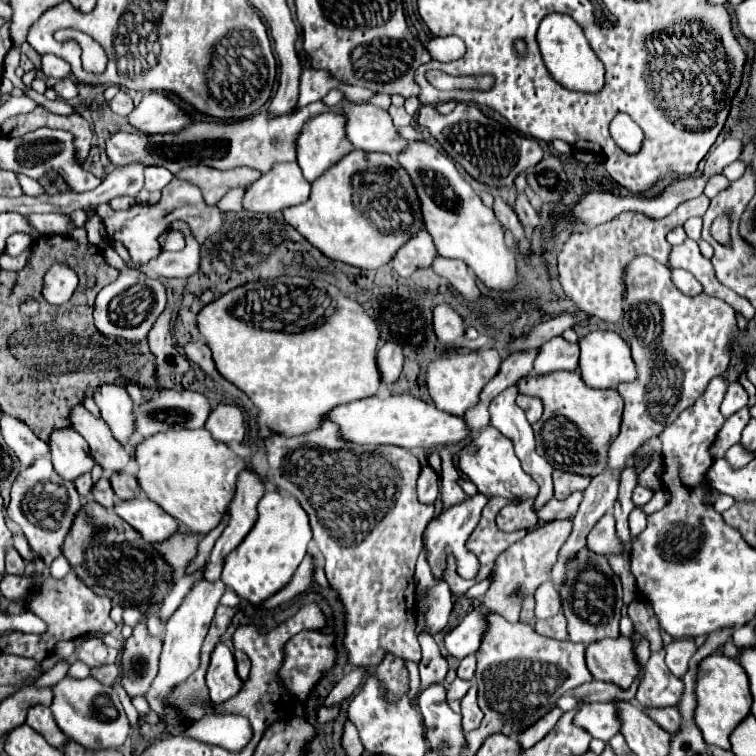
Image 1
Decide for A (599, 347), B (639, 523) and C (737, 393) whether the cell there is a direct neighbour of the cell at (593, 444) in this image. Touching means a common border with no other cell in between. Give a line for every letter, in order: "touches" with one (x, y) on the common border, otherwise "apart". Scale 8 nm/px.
A: touches (592, 387)
B: apart
C: apart

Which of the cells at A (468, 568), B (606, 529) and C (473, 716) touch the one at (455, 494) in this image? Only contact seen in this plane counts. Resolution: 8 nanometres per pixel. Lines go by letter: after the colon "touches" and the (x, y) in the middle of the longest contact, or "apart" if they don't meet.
A: touches (455, 504)
B: apart
C: apart

